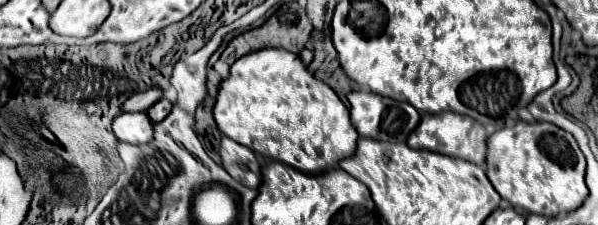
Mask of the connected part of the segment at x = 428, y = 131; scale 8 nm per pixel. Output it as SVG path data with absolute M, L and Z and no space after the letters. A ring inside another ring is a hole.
M439 113L439 115L423 115L421 125L417 125L417 129L409 135L407 145L411 149L427 149L485 167L485 151L487 151L485 141L487 141L487 133L481 123L459 113Z

